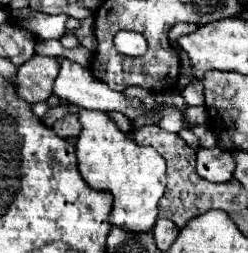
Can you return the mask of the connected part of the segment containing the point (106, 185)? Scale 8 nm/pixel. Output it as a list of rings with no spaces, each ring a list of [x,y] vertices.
[[[80,109],[82,133],[76,141],[78,167],[84,181],[96,191],[110,191],[114,207],[110,223],[130,233],[148,233],[158,219],[158,201],[166,189],[166,161],[156,149],[140,147],[116,129],[114,121],[98,111]]]

